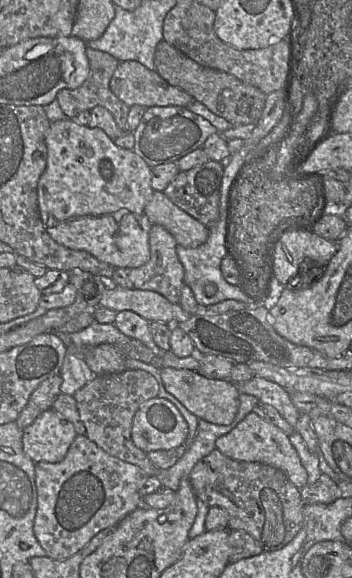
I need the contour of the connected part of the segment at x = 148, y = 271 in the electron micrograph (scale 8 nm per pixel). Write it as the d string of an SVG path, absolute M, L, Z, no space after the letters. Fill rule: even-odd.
M152 225L149 232L149 260L136 268L114 268L109 285L154 291L164 296L169 302L177 304L184 284L184 268L176 253L177 245L174 237L164 227Z

